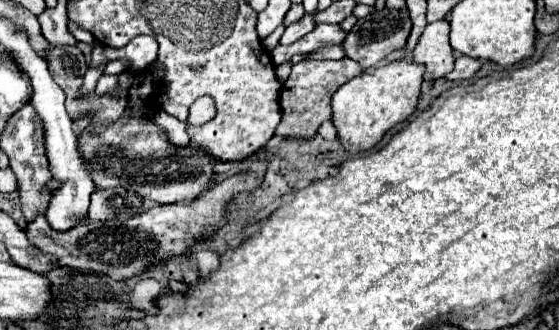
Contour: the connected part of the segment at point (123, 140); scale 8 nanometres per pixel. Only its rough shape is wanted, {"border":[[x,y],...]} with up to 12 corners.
{"border":[[136,76],[134,113],[78,143],[96,187],[156,203],[208,189],[214,159],[174,147],[144,117],[156,83]]}

